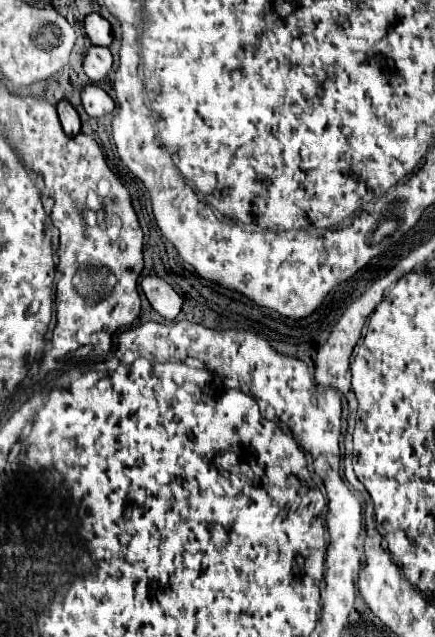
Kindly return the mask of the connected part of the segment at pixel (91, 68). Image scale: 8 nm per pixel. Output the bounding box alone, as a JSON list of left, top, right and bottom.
[83,45,113,81]

